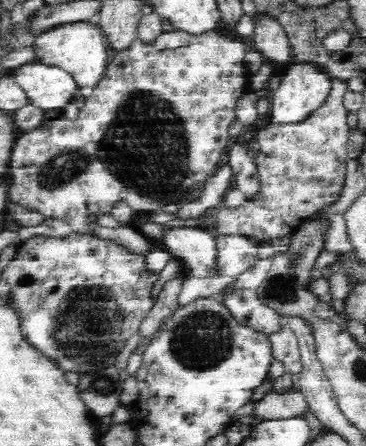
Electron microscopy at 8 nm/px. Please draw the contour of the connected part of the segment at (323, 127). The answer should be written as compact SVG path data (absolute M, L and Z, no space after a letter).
M329 77L329 82L330 89L327 98L307 120L295 125L272 125L270 123L265 130L257 132L253 141L259 144L259 152L255 154L260 180L259 192L253 198L246 199L241 206L230 208L221 202L213 208L210 212L214 215L213 222L205 227L216 237L243 235L265 242L283 240L283 238L288 238L294 227L308 214L338 200L346 178L347 166L345 164L348 158L345 146L350 130L347 125L350 112L345 107L345 94L350 90L347 81Z

